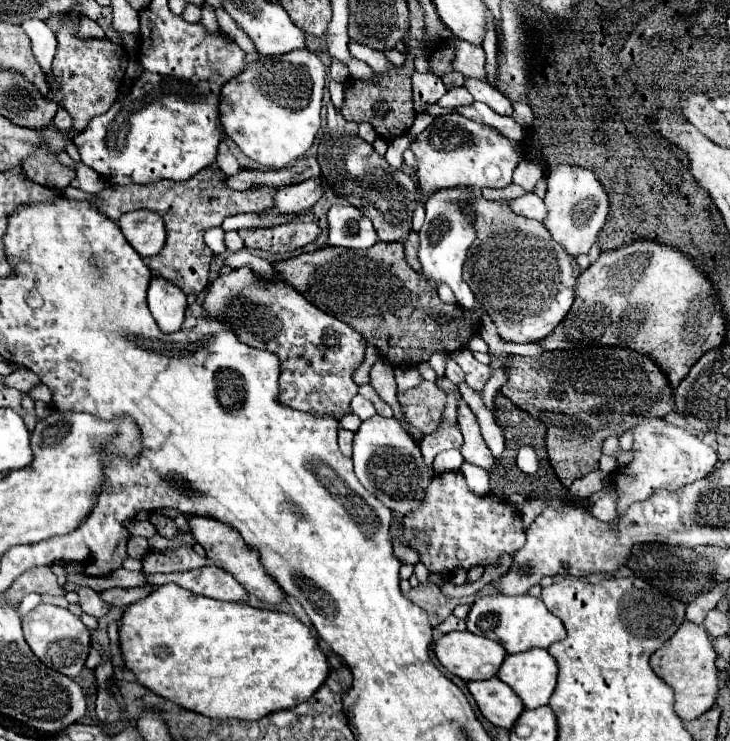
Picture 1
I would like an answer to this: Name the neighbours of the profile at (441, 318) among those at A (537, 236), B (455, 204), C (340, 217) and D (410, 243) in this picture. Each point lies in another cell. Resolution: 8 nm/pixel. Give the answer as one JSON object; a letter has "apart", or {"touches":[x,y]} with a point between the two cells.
{"A":{"touches":[480,305]},"B":{"touches":[427,280]},"C":{"touches":[353,248]},"D":{"touches":[406,260]}}

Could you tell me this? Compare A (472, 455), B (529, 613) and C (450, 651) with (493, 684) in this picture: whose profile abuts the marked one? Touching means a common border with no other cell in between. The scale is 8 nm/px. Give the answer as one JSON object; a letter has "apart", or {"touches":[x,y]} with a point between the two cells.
{"A":"apart","B":"apart","C":{"touches":[481,679]}}

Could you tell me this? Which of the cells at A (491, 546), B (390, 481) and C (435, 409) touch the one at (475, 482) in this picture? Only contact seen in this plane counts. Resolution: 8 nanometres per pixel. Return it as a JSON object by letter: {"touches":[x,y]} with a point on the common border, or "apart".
{"A":{"touches":[468,486]},"B":"apart","C":"apart"}

